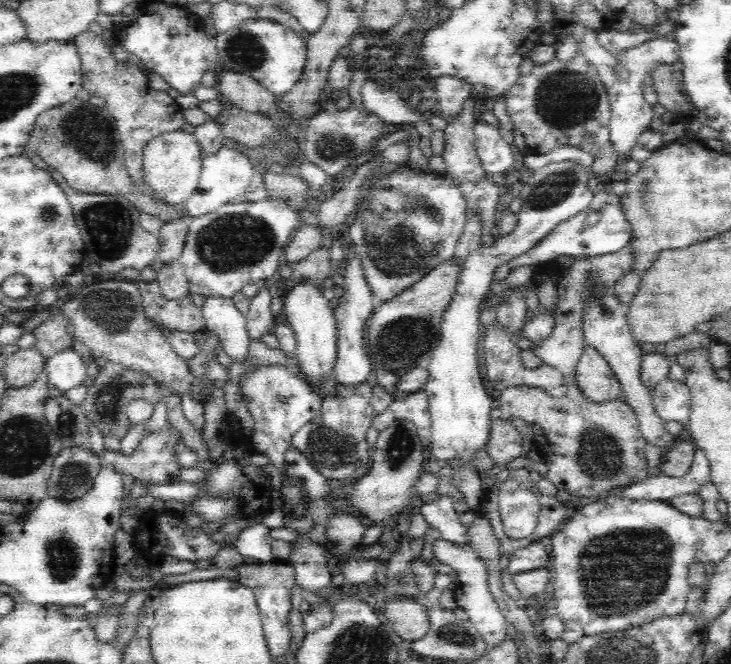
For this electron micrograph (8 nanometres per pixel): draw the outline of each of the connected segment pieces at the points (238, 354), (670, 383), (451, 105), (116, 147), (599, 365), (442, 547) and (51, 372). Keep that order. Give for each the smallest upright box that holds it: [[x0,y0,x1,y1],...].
[[201,296,251,362],[651,377,691,428],[434,75,475,120],[23,99,180,224],[576,346,621,403],[432,537,507,647],[44,348,86,392]]

